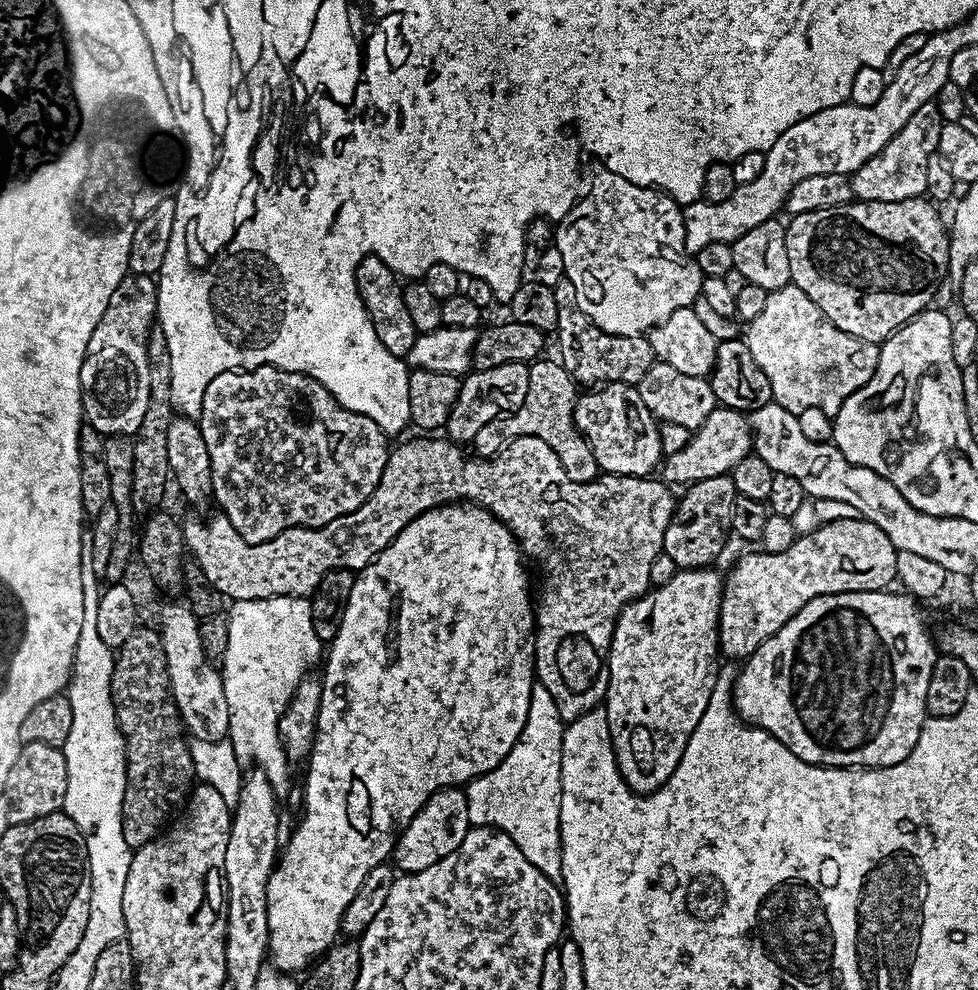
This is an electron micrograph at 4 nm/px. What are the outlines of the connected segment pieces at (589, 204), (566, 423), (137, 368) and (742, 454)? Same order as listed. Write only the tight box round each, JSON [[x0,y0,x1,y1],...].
[[554,170,704,338],[470,358,601,484],[80,276,157,438],[662,406,753,486]]

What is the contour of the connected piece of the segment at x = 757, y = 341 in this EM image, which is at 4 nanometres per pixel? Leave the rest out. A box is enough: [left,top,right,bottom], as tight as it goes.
[747,283,879,418]

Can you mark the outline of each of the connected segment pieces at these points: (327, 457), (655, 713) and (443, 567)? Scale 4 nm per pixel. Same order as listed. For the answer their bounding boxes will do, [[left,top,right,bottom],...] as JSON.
[[198,364,390,544],[602,567,724,794],[266,502,536,974]]

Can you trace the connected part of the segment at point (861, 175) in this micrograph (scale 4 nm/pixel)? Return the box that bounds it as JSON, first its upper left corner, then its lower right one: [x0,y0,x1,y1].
[851,102,945,202]

